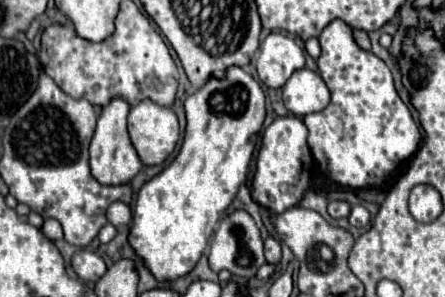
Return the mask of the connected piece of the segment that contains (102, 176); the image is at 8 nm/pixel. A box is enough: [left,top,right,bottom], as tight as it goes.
[90,99,142,187]

